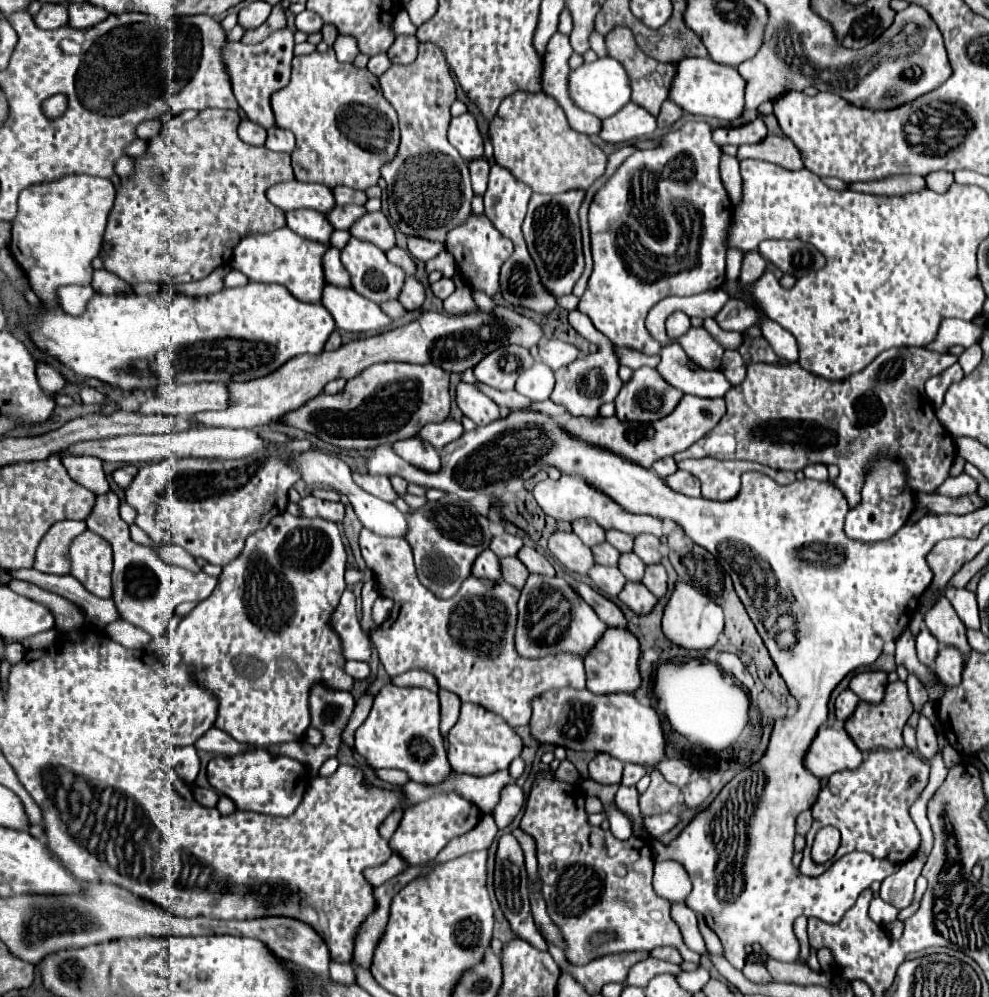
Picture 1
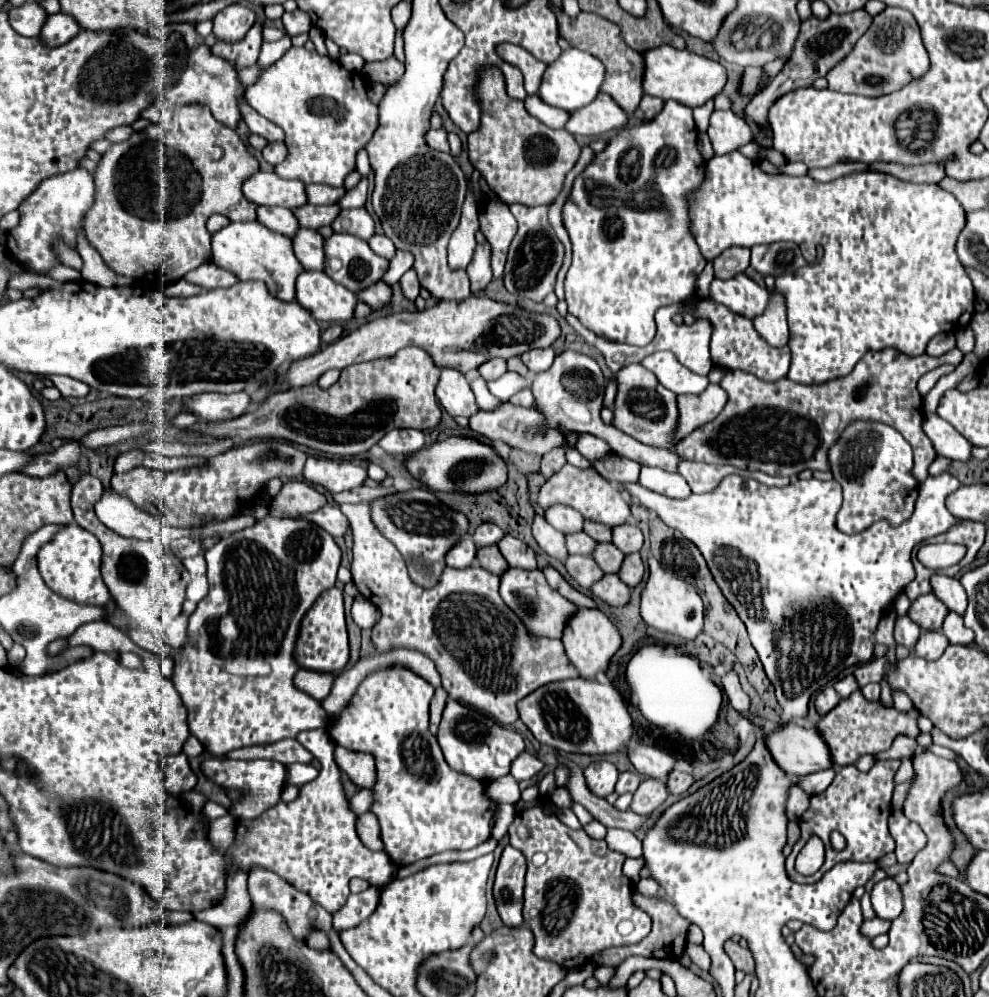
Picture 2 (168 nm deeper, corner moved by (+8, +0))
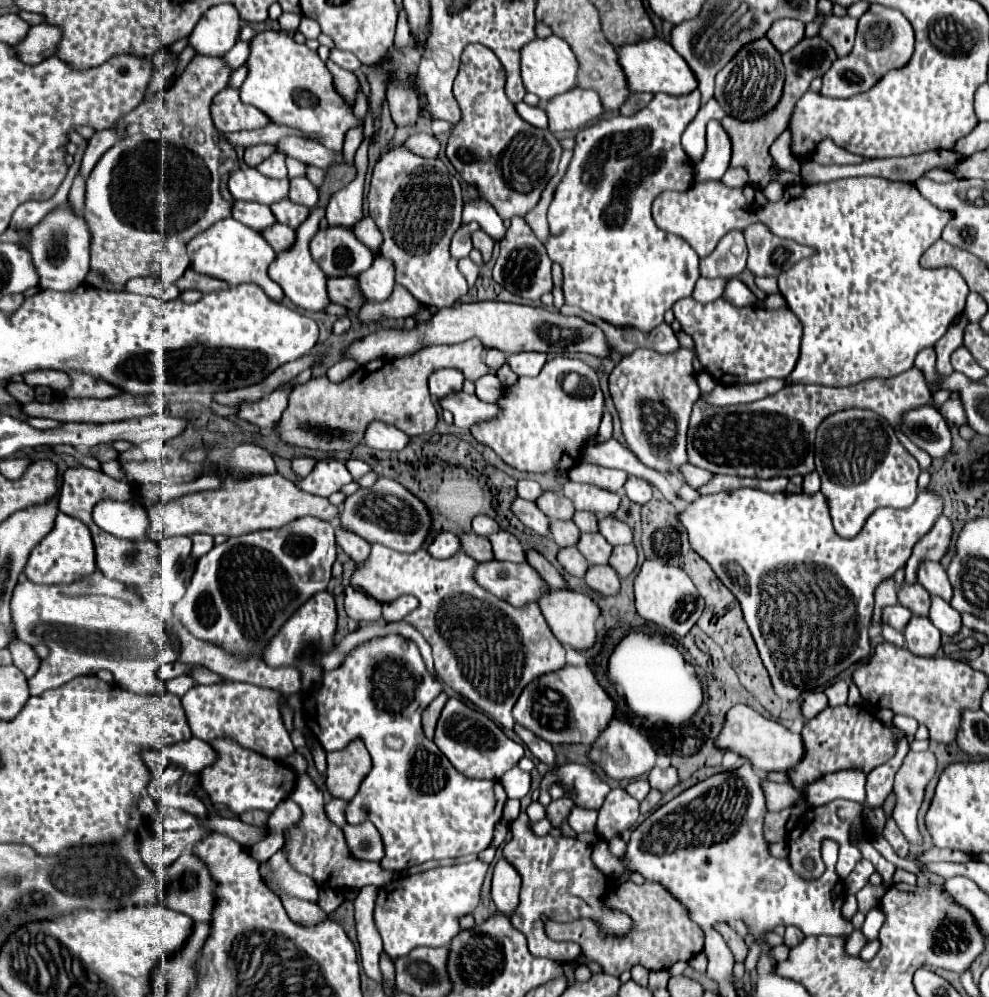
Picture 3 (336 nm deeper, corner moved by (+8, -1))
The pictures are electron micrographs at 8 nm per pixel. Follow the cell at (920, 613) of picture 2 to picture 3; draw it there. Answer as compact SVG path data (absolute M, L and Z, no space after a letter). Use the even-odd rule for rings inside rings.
M902 585L898 589L898 601L906 609L910 609L914 615L928 617L930 613L930 593L920 585Z

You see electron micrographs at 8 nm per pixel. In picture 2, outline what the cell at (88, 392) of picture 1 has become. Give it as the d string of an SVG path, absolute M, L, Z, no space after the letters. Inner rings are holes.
M50 376L50 380L54 382L54 386L60 390L60 394L64 398L70 398L70 396L86 396L90 392L90 386L86 386L84 382L78 382L74 378L66 378L66 376Z

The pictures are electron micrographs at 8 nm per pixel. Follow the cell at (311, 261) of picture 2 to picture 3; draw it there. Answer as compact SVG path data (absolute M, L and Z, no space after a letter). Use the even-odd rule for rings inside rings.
M276 223L274 227L270 227L268 231L262 231L262 235L266 237L266 241L274 247L274 251L288 251L290 247L294 247L296 243L296 229L290 229L282 223Z

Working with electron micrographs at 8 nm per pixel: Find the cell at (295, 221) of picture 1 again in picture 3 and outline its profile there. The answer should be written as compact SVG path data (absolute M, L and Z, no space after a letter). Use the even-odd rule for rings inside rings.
M236 201L232 207L232 217L256 231L264 231L278 223L274 213L270 211L268 205L262 203L246 203L246 201Z

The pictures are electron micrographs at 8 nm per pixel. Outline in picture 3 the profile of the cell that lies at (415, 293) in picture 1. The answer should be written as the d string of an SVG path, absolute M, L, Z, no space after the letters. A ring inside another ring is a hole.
M338 277L338 279L328 279L328 291L330 291L330 301L348 307L350 311L360 311L362 305L366 305L366 299L362 291L358 289L358 281L350 277Z

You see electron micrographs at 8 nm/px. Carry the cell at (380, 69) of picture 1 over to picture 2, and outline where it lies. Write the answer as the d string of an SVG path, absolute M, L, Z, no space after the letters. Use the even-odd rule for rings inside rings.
M342 54L342 56L338 58L338 62L340 62L346 70L350 70L350 72L360 72L362 66L364 66L364 60L362 60L358 54Z

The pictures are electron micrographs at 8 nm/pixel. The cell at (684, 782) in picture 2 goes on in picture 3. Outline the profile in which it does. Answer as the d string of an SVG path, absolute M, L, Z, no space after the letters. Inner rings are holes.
M654 767L648 775L648 781L652 785L652 789L658 789L662 793L670 791L676 783L678 783L678 771L674 767L668 767L668 769L660 769L660 767Z

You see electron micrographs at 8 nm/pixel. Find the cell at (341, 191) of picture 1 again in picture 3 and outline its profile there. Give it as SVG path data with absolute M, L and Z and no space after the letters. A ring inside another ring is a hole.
M306 177L290 179L290 183L292 183L290 195L288 195L290 201L306 205L306 207L316 207L316 203L318 203L318 189Z

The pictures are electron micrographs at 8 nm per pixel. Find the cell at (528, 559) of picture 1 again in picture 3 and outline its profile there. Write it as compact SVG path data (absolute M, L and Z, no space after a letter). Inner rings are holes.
M498 531L494 535L488 537L494 549L494 557L498 561L512 561L512 563L526 563L526 549L522 547L522 543L506 533L506 531Z

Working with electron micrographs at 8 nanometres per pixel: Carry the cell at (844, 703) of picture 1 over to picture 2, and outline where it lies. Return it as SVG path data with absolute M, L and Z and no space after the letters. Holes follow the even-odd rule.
M828 686L828 688L824 688L824 690L818 692L818 696L816 696L816 700L814 700L814 708L816 708L816 712L818 712L820 716L824 716L824 714L830 712L832 706L838 704L838 702L840 702L840 696L836 694L836 690L834 690L832 686Z

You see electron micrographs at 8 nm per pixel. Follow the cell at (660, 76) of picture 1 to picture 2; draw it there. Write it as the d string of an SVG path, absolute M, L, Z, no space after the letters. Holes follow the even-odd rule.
M550 2L550 8L554 10L556 20L558 20L558 34L562 38L566 38L570 42L570 46L590 52L604 64L606 78L602 82L602 92L610 94L614 98L614 102L618 102L618 106L622 106L622 110L626 110L626 114L632 114L638 108L642 94L644 94L642 92L642 76L644 76L642 56L622 40L620 28L614 22L608 22L606 18L600 18L594 12L580 12L576 18L570 18L564 10L556 8L552 2Z

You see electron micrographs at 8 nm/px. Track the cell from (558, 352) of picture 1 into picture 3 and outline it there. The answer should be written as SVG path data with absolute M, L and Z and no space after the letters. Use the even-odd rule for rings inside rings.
M516 353L508 357L508 363L516 375L538 375L546 363L544 353Z

